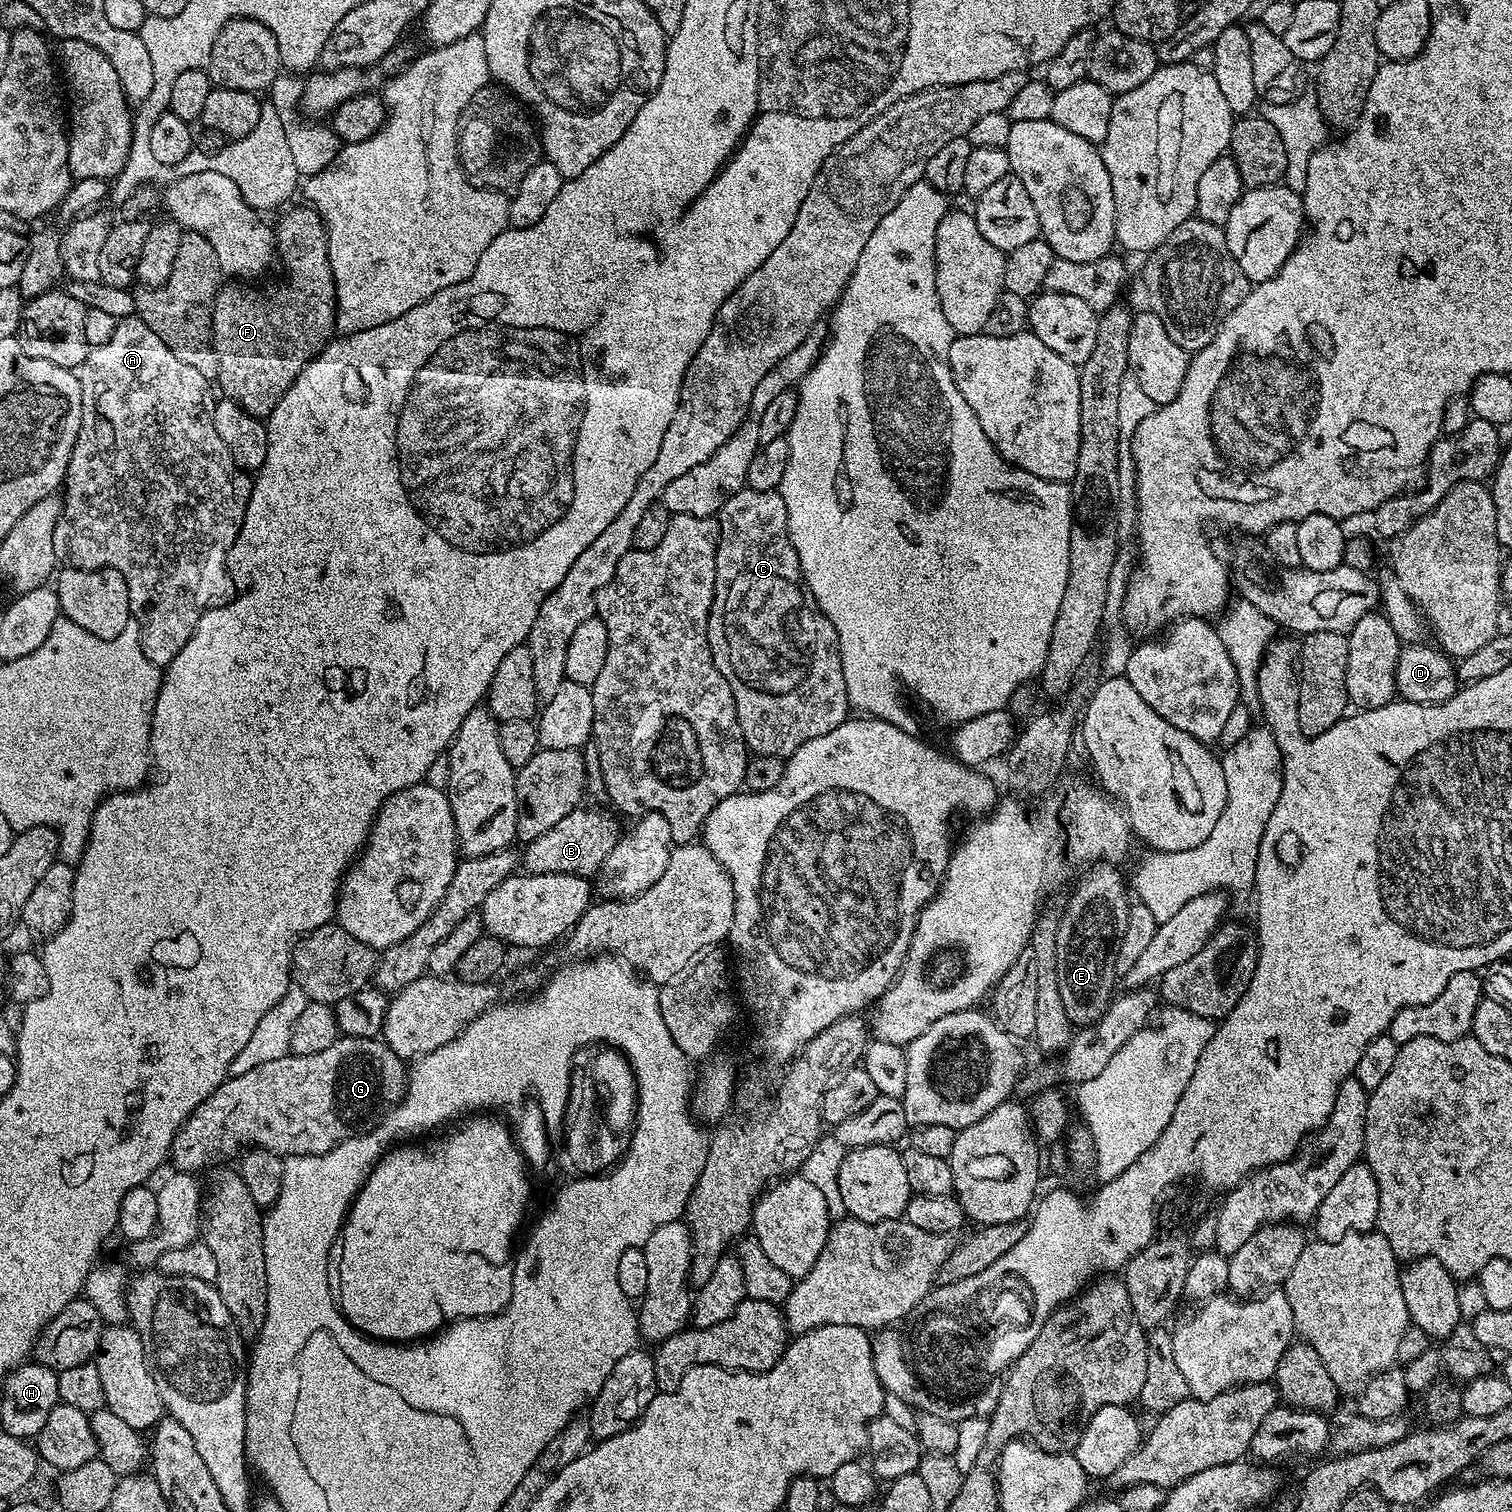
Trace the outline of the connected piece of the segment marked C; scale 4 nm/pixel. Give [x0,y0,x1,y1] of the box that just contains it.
[708,489,850,758]

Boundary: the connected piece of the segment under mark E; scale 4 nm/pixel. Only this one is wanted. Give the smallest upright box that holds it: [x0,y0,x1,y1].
[1057,862,1130,1025]

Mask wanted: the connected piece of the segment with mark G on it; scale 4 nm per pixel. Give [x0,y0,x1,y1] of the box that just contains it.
[168,1035,405,1174]

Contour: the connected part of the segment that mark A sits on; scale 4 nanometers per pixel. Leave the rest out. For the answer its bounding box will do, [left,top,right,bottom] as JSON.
[54,314,253,666]

